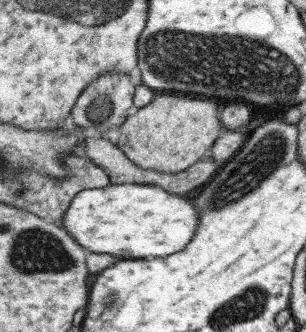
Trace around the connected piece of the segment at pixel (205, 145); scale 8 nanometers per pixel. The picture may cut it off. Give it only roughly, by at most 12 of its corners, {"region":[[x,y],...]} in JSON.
{"region":[[156,93],[120,125],[117,147],[166,174],[208,155],[218,104]]}

